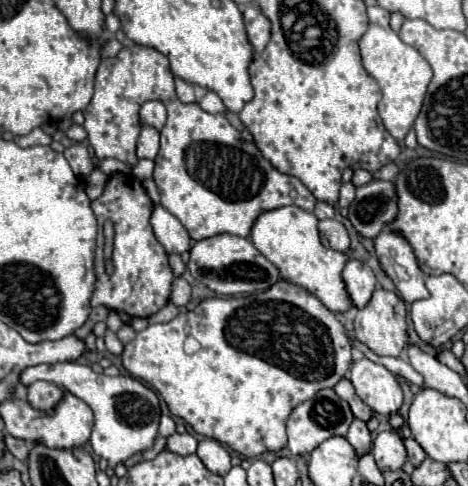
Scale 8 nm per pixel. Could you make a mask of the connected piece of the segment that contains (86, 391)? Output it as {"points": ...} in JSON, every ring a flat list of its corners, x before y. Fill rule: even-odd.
{"points":[[65,361,65,363,53,363,53,365,35,365,21,373,21,383,31,385,35,381,49,381,55,383,61,389,67,389,71,395,85,401,93,415,95,425,91,433,91,447,95,455,107,459,111,467,127,461,135,453,143,453,153,447,153,441,157,437,159,417,161,417,161,405,153,389,149,389,139,379,133,379,129,375,117,375,107,377,95,373,89,365,81,365,77,361]]}

